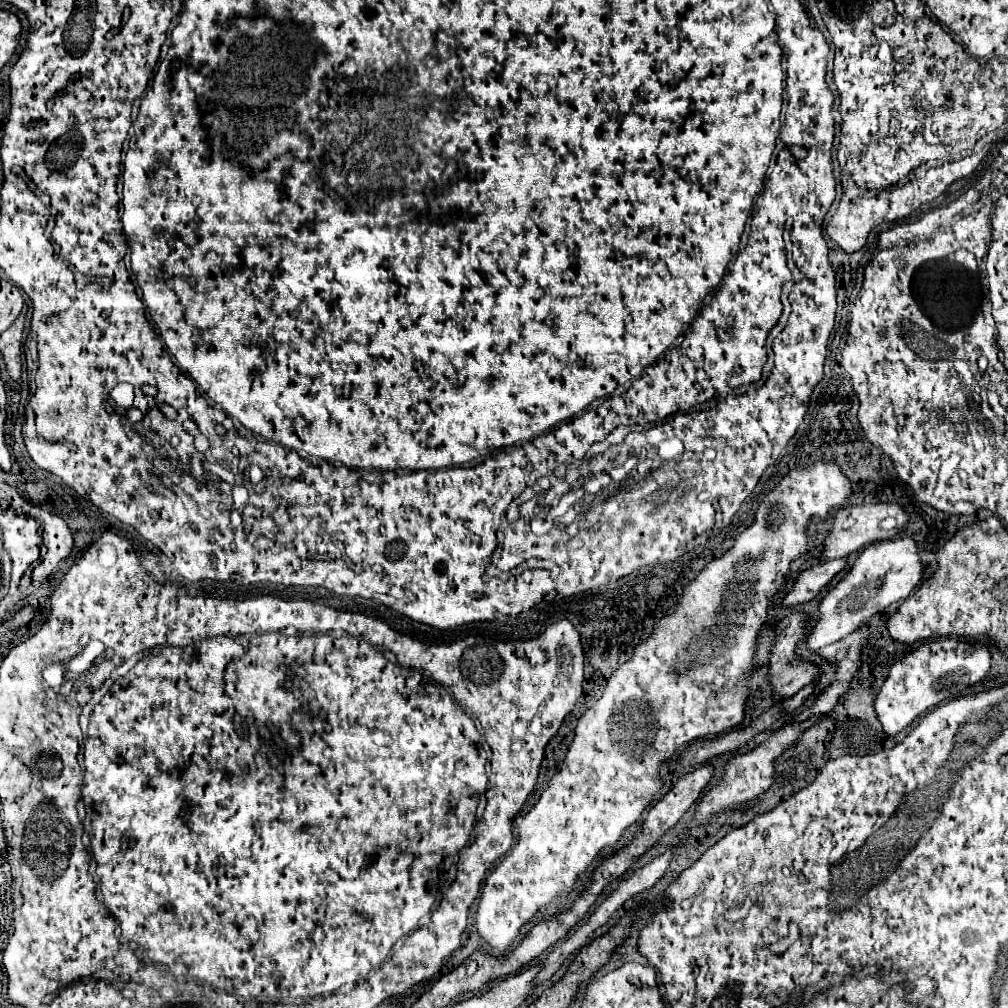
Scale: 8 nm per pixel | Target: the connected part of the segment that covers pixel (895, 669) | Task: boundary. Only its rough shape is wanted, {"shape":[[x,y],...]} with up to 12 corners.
{"shape":[[944,637],[890,667],[886,735],[984,679],[990,649]]}

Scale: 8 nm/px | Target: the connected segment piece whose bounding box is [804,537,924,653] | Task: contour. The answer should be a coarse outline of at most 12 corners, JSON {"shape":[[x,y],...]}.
{"shape":[[910,537],[868,545],[822,597],[818,651],[906,599],[924,565]]}

